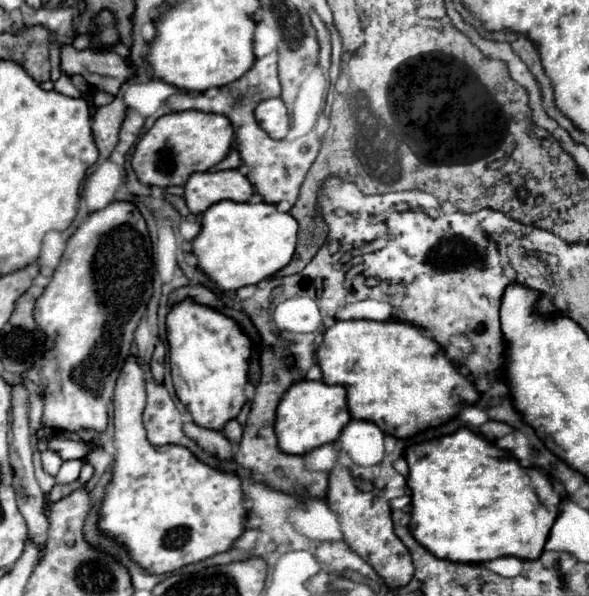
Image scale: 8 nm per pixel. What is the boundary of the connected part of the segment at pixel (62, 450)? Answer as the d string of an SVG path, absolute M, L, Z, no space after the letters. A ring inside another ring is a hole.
M56 435L48 443L50 449L54 449L62 459L84 459L88 453L98 449L100 445L88 443L88 441L70 441L70 439L58 439Z

